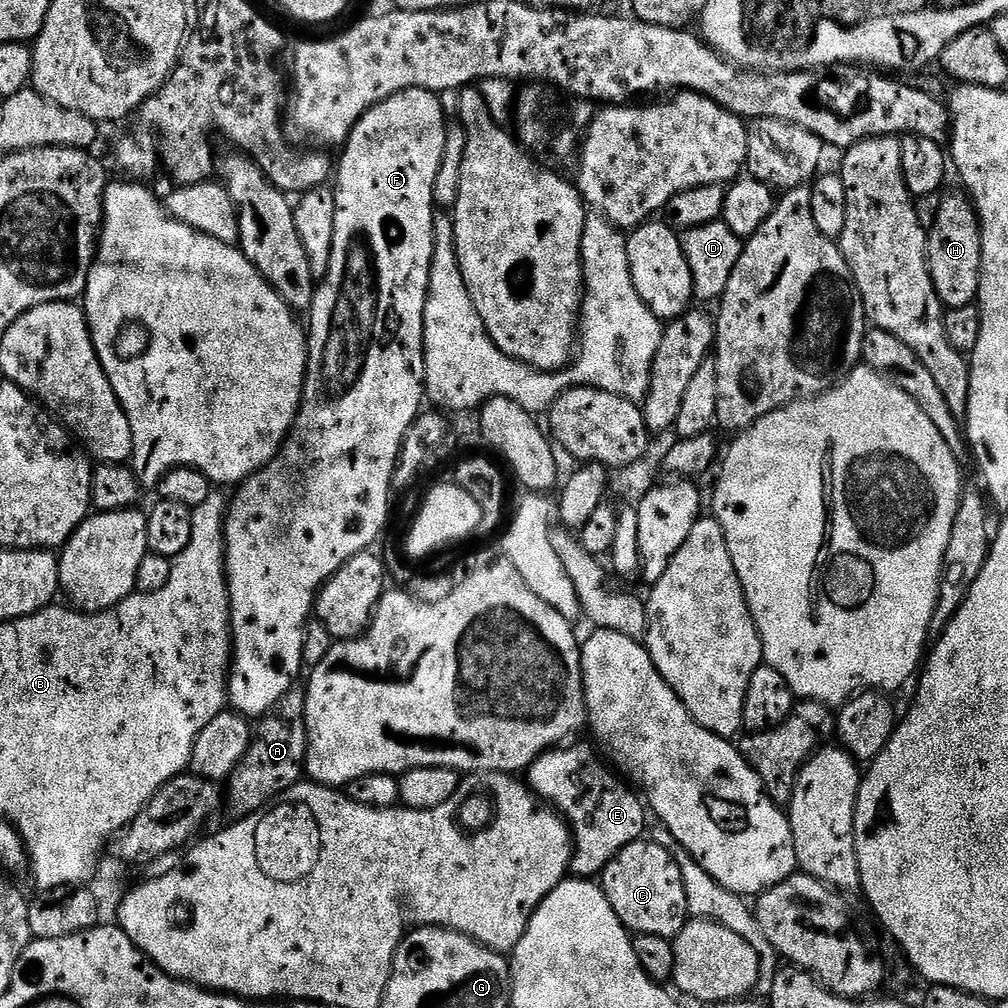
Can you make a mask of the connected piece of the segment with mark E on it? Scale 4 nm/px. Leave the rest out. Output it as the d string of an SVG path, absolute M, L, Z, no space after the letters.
M557 746L543 752L527 768L526 783L570 825L574 837L571 871L580 878L596 878L627 844L645 835L646 804L607 763L599 764L590 749L568 747Z

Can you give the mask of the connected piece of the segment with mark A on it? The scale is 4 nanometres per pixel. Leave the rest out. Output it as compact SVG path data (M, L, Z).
M293 690L286 693L269 710L268 715L255 725L244 760L238 762L226 781L226 808L228 804L232 818L251 816L253 812L267 809L277 796L290 791L295 784L305 779L308 758L305 714L304 692Z

